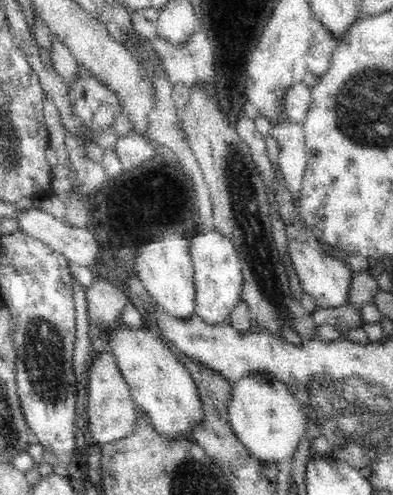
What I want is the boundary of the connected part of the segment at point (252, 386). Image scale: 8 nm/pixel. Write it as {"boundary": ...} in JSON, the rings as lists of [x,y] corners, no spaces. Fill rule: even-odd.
{"boundary":[[[263,371],[241,378],[238,382],[233,383],[232,388],[232,400],[230,400],[227,418],[230,419],[230,425],[240,442],[252,453],[252,456],[263,463],[288,461],[296,452],[300,440],[304,440],[306,432],[308,432],[308,421],[310,420],[304,403],[296,399],[286,384]]]}

